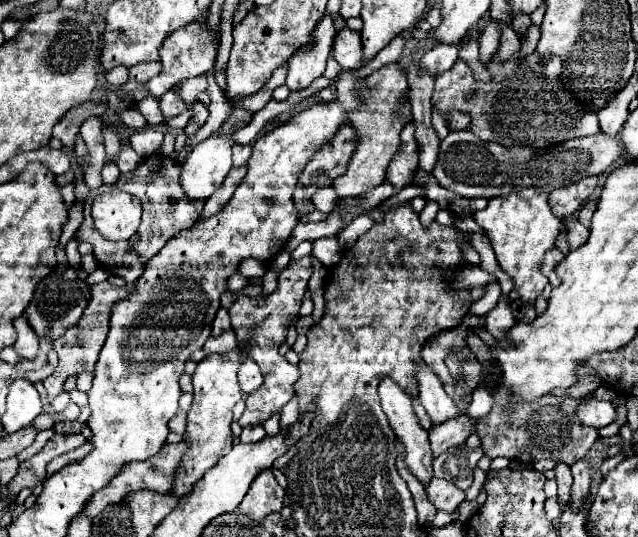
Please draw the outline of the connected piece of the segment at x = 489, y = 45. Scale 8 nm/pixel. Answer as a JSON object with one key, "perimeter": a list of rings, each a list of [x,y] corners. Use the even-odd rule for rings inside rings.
{"perimeter":[[[492,20],[492,22],[488,22],[486,28],[482,30],[482,34],[480,34],[480,38],[478,38],[482,64],[488,64],[488,62],[496,56],[496,52],[498,52],[498,48],[500,48],[500,26],[502,26],[502,24],[504,24],[504,22]]]}

